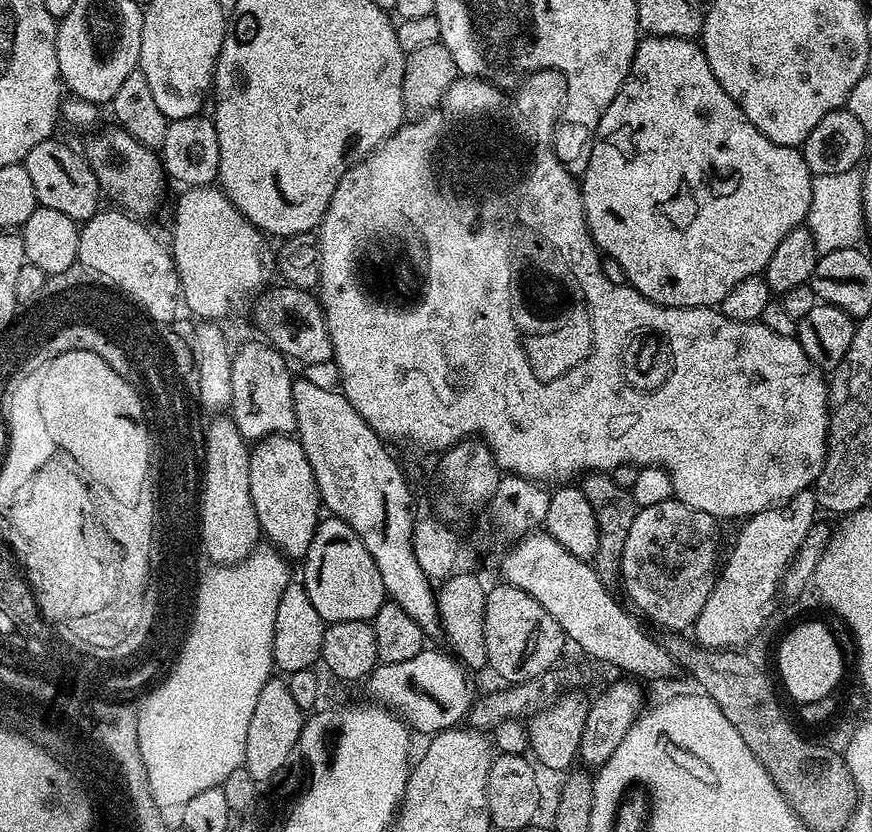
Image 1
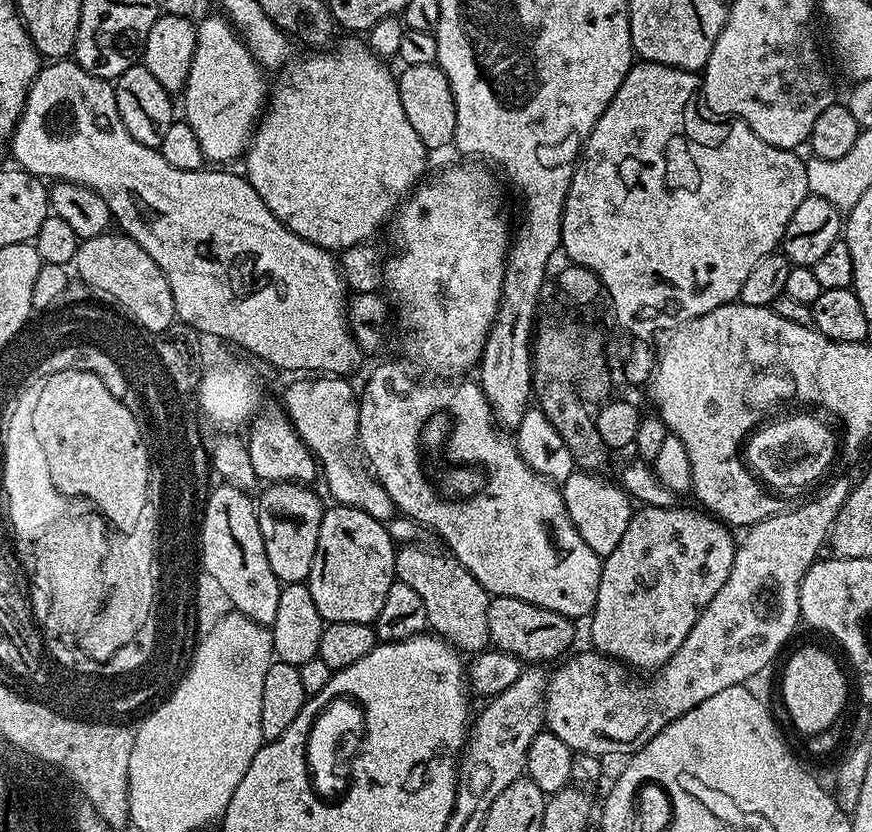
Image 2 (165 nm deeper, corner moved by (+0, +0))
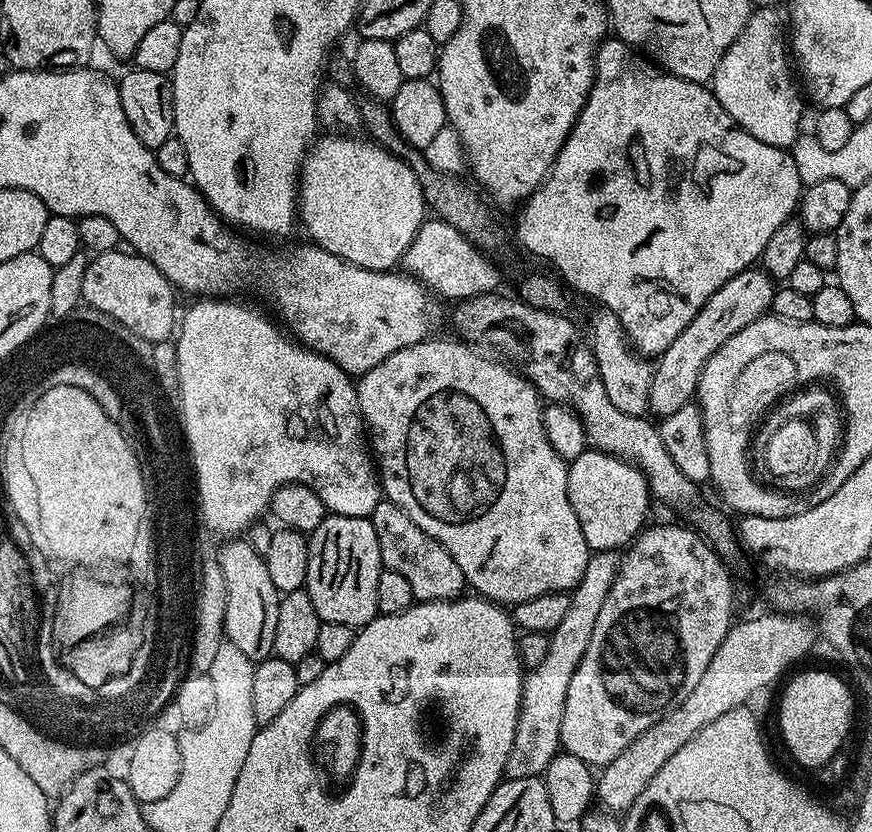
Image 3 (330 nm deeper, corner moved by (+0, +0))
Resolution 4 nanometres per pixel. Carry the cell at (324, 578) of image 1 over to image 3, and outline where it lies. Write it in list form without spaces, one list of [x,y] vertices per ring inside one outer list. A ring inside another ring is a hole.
[[[329,514],[322,526],[311,532],[306,591],[321,622],[339,622],[357,630],[369,624],[380,612],[378,578],[381,571],[378,534],[374,534],[369,517]]]

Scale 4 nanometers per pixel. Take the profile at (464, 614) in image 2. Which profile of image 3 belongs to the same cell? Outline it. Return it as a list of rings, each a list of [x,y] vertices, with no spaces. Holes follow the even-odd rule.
[[[381,498],[378,506],[374,506],[370,517],[374,526],[374,534],[378,534],[378,550],[380,563],[389,572],[402,574],[406,582],[410,582],[413,601],[454,600],[465,591],[466,581],[458,562],[450,558],[450,550],[442,546],[426,530],[414,526],[410,514],[402,510],[393,500]]]

